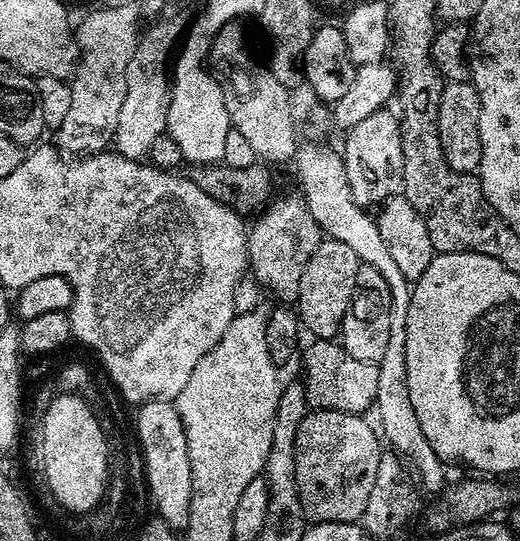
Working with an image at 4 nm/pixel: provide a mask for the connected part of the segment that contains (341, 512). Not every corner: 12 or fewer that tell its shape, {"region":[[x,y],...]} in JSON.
{"region":[[307,411],[296,486],[310,524],[361,521],[384,448],[353,412]]}

